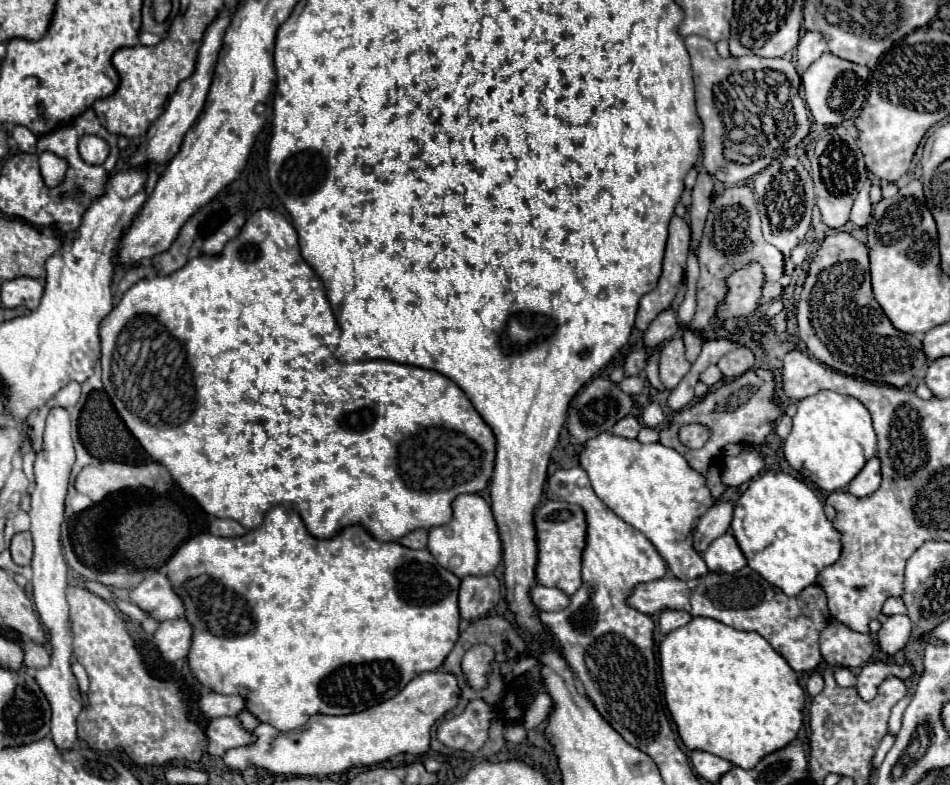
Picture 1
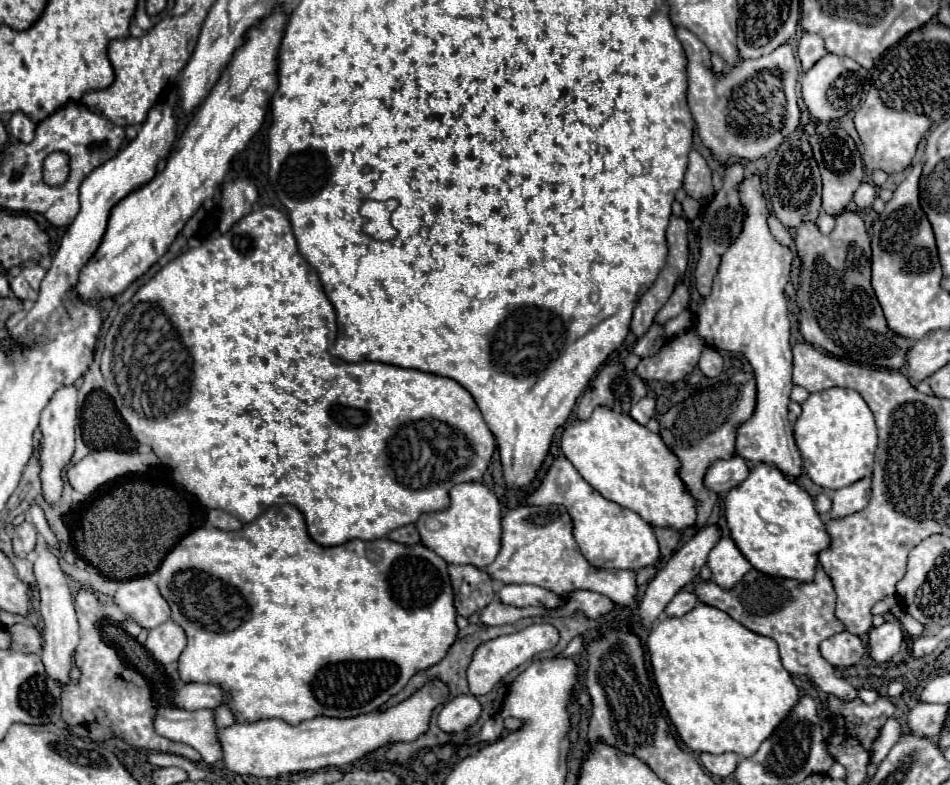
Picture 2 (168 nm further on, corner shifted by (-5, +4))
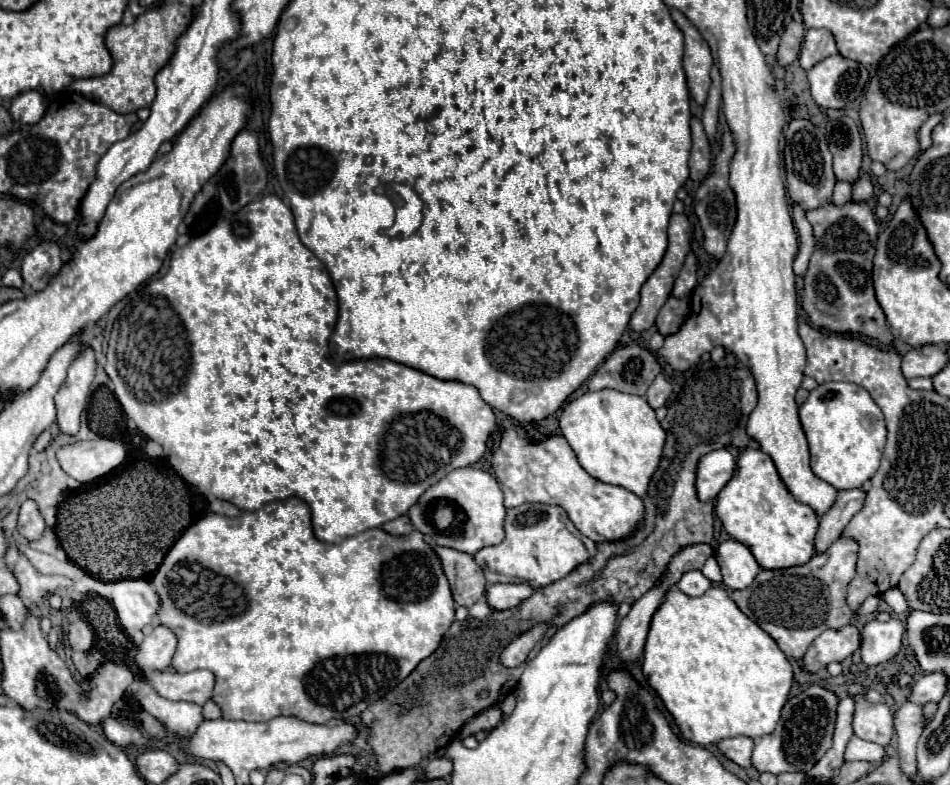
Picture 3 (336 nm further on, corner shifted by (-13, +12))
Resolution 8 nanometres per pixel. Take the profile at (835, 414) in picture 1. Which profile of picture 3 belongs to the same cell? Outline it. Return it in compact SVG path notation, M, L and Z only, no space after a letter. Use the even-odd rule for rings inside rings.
M822 383L800 407L800 421L810 445L812 471L832 487L862 487L878 469L886 443L886 425L870 393L856 383Z

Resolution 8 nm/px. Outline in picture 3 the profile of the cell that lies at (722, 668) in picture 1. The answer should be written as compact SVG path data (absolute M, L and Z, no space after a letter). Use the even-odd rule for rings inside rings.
M710 587L704 595L700 597L688 597L684 595L682 591L678 589L672 589L666 593L666 599L664 603L658 607L658 611L654 613L652 617L652 623L650 623L650 633L648 633L648 639L646 639L646 649L644 649L644 661L642 661L642 671L648 679L648 683L658 691L658 695L662 697L666 709L672 713L676 725L680 727L682 735L696 743L696 745L712 745L712 743L718 743L722 739L728 739L728 737L738 737L738 735L744 735L744 737L750 737L750 739L756 739L756 737L762 737L762 735L768 735L774 731L778 719L780 719L780 711L784 707L784 703L788 701L788 695L790 695L790 689L792 689L792 665L790 661L786 659L786 655L782 653L782 649L778 647L778 643L766 633L762 631L752 619L748 619L738 607L736 603L728 597L726 589L722 587Z

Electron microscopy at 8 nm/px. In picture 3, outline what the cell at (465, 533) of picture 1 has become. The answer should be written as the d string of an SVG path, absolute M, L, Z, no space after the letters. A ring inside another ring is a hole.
M474 467L448 473L442 481L432 485L410 509L412 525L424 535L432 537L436 545L470 555L478 553L478 549L486 545L498 545L504 541L504 517L504 497L496 477Z

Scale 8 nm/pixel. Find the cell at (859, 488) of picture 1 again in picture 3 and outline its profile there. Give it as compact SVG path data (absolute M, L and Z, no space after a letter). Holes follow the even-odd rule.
M846 489L838 493L836 503L820 517L820 529L816 535L816 551L826 551L848 525L848 521L862 509L866 491L864 489Z

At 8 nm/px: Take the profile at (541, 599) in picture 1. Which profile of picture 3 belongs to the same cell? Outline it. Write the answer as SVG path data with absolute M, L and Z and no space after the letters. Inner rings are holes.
M494 583L486 587L486 601L496 609L510 609L518 607L526 597L534 593L532 585L526 583Z

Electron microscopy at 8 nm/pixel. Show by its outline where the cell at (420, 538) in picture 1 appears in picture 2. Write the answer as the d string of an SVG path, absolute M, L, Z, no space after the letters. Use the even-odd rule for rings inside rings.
M404 525L404 527L398 527L394 531L390 531L386 535L390 541L396 541L396 543L402 543L402 545L414 545L420 541L414 525Z

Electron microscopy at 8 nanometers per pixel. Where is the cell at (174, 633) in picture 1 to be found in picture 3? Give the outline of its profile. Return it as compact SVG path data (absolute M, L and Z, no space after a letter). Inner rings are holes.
M156 625L150 635L144 637L142 645L136 651L136 663L140 669L166 669L172 663L174 651L176 651L178 639L174 637L172 629L166 629L166 625Z

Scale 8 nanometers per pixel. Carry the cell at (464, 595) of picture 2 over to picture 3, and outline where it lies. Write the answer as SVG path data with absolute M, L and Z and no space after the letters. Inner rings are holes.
M436 547L436 553L442 559L444 573L450 581L452 595L458 605L470 607L484 597L486 577L472 555L448 547Z

